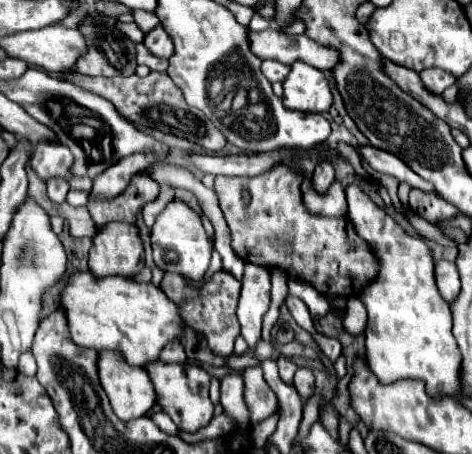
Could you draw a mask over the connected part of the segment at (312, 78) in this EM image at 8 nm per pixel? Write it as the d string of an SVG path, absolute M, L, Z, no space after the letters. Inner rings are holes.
M296 61L290 69L290 75L284 81L286 107L304 111L304 113L326 113L332 107L332 89L328 79L316 67Z

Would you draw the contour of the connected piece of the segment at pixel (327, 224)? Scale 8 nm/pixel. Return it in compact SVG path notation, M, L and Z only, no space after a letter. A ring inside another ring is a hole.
M278 163L276 167L272 167L270 171L258 175L258 177L224 177L224 175L216 177L214 191L220 199L220 209L224 213L228 227L230 227L230 233L232 233L232 249L244 261L262 263L266 267L278 265L288 275L302 277L302 279L310 281L326 297L360 295L362 287L376 277L378 259L374 255L348 255L348 221L344 217L332 219L332 217L302 213L300 183L302 183L302 175L296 169L282 165L282 163ZM242 189L250 191L252 199L248 205L244 205L244 201L240 197Z

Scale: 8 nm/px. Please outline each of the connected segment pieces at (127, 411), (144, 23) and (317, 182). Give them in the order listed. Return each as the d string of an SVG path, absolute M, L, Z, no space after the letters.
M100 351L98 373L100 373L100 383L102 383L104 391L108 393L110 405L120 419L128 421L128 419L142 417L156 405L156 391L154 391L148 371L144 367L128 365L128 361L124 359L124 355L120 351Z
M132 11L132 15L134 15L134 23L140 27L140 31L142 31L142 33L148 33L150 29L154 29L154 27L158 27L158 25L160 25L160 21L158 21L156 13Z
M320 161L312 173L312 187L318 193L326 193L326 189L334 183L334 167L330 161Z

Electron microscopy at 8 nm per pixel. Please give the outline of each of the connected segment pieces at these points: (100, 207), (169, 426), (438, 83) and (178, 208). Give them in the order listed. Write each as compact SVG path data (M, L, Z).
M136 173L130 179L130 185L116 197L104 203L88 203L88 211L98 227L104 227L110 221L136 223L138 211L154 201L160 193L160 185L144 173Z
M164 411L154 413L150 419L152 419L162 431L166 431L166 433L176 433L176 431L178 431L178 429L174 429L174 421L172 421Z
M436 67L420 71L420 79L422 79L424 87L426 87L430 93L434 93L434 95L442 95L444 89L448 89L450 85L456 83L456 79L454 79L452 75L448 75L448 71L436 69Z
M174 199L156 215L156 223L152 225L150 239L152 239L154 261L162 271L188 275L190 279L202 279L204 277L204 273L210 265L212 245L208 243L208 235L202 227L198 213L194 209L190 209L184 201Z

